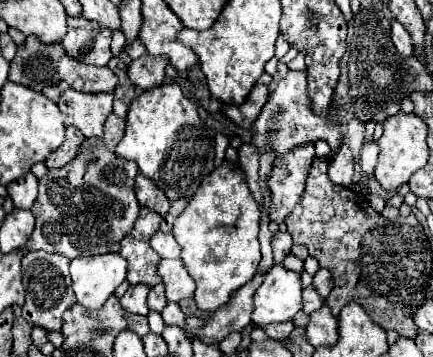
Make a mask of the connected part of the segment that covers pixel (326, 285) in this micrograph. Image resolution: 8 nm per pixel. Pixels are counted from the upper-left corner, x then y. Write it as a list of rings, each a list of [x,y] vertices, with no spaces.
[[[318,269],[318,273],[314,275],[314,289],[326,299],[332,291],[332,285],[334,285],[332,273],[328,269]]]

